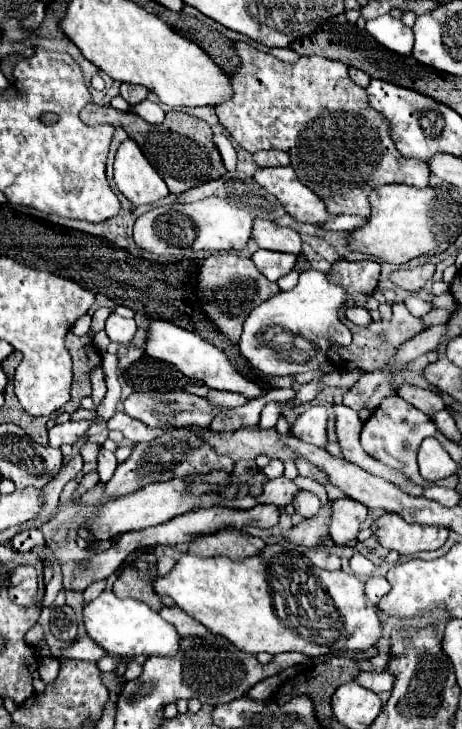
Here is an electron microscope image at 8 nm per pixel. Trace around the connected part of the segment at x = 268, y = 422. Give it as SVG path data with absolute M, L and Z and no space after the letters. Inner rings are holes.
M269 402L261 410L261 428L273 428L279 420L279 402Z

